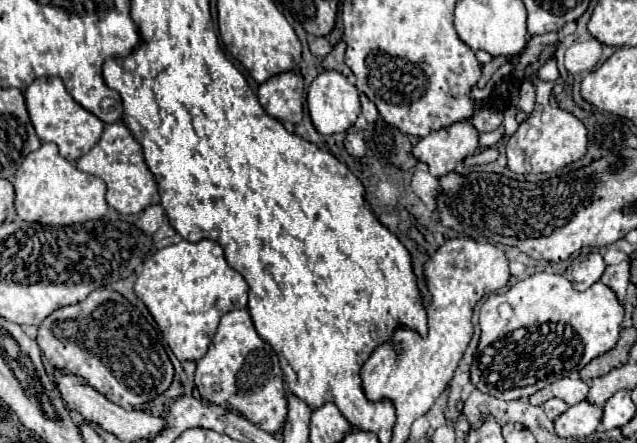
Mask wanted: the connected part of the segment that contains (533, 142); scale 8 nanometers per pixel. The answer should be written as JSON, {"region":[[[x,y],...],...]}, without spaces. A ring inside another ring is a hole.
{"region":[[[536,77],[536,105],[534,111],[518,125],[518,131],[510,135],[506,143],[508,169],[514,173],[552,173],[578,159],[588,151],[588,131],[584,123],[566,109],[550,105],[552,83],[544,83]]]}

